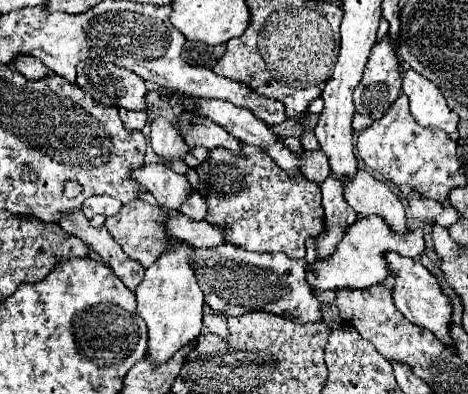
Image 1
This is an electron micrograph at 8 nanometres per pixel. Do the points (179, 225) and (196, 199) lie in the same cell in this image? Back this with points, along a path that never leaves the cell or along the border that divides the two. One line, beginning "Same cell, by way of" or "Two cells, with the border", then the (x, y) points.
Two cells, with the border (180, 212), (183, 215), (186, 215), (187, 217), (190, 217), (191, 219), (197, 221), (205, 220)

